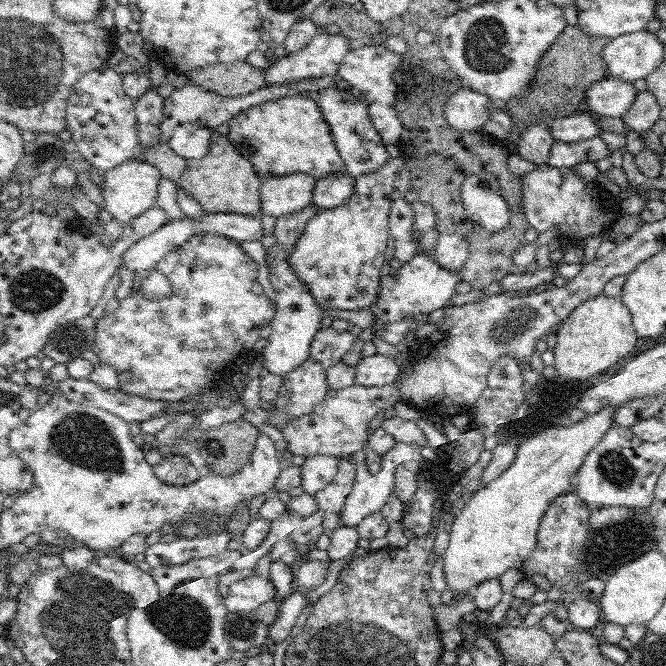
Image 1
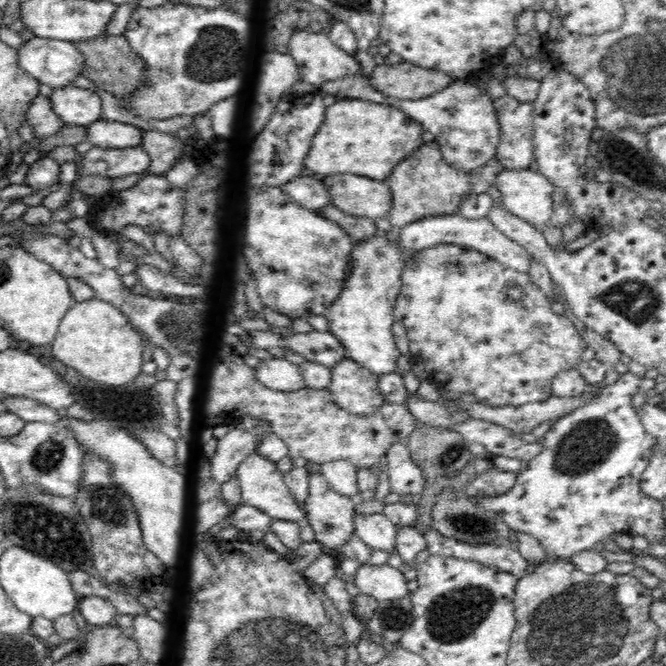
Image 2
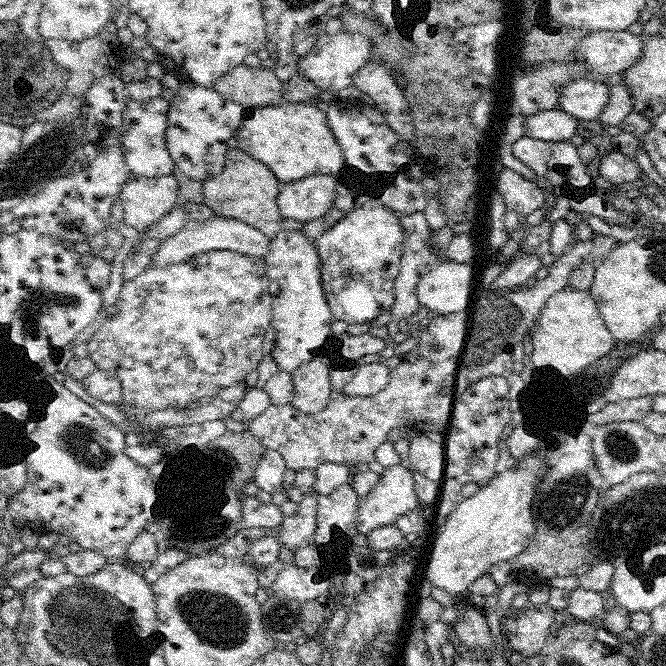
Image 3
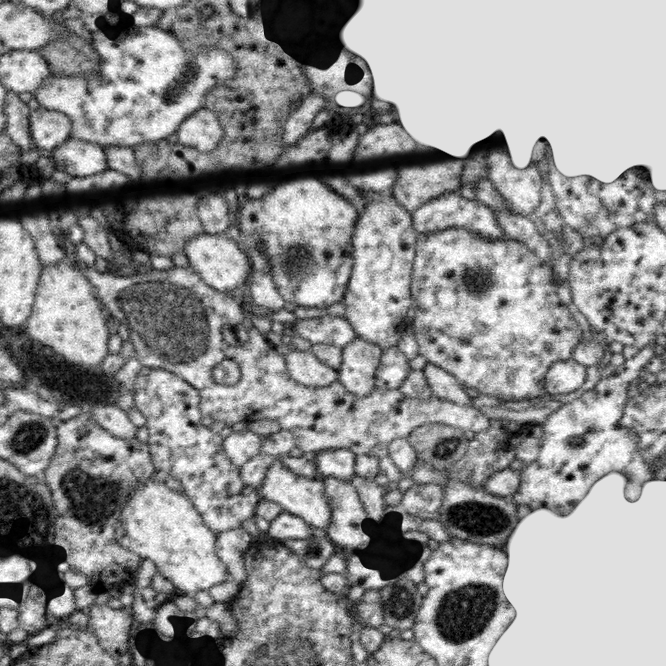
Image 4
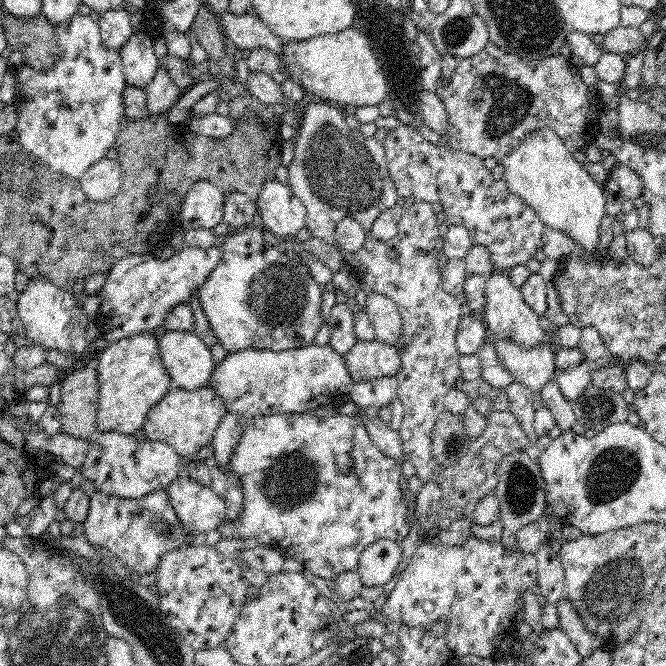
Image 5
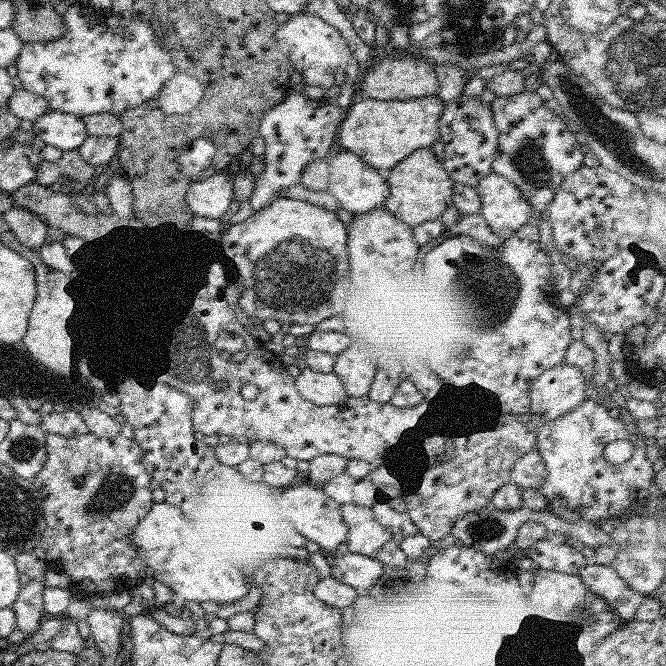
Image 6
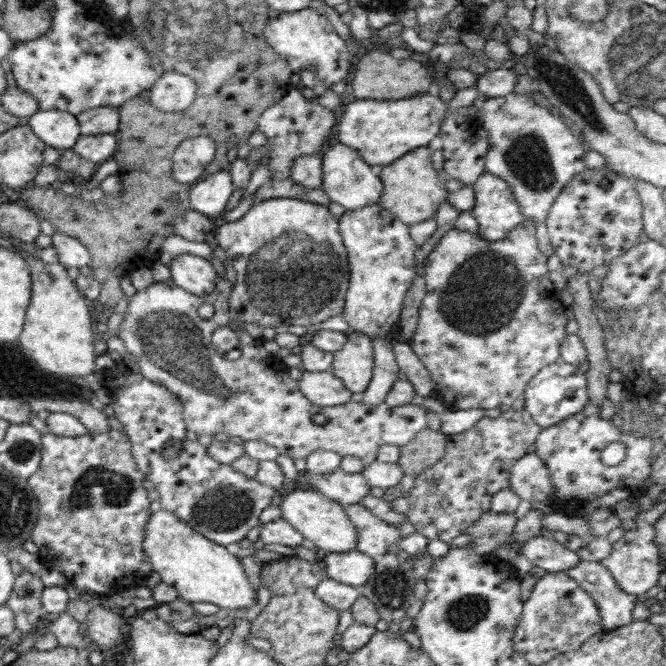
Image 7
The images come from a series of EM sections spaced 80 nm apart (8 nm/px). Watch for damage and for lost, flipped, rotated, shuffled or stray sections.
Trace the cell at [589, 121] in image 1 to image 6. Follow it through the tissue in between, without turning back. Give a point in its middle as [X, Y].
[64, 131]

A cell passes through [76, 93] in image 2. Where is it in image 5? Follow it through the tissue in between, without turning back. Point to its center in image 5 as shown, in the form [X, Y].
[116, 27]

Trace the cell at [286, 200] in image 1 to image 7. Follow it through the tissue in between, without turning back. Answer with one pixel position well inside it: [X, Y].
[348, 180]

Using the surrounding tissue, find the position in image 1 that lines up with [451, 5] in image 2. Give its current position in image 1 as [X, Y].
[201, 0]

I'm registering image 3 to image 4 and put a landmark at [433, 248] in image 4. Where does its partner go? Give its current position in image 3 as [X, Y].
[248, 269]

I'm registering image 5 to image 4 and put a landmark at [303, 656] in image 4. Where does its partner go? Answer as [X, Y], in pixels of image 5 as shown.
[662, 315]

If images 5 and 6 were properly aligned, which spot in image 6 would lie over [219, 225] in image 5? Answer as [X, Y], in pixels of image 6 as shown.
[229, 217]

